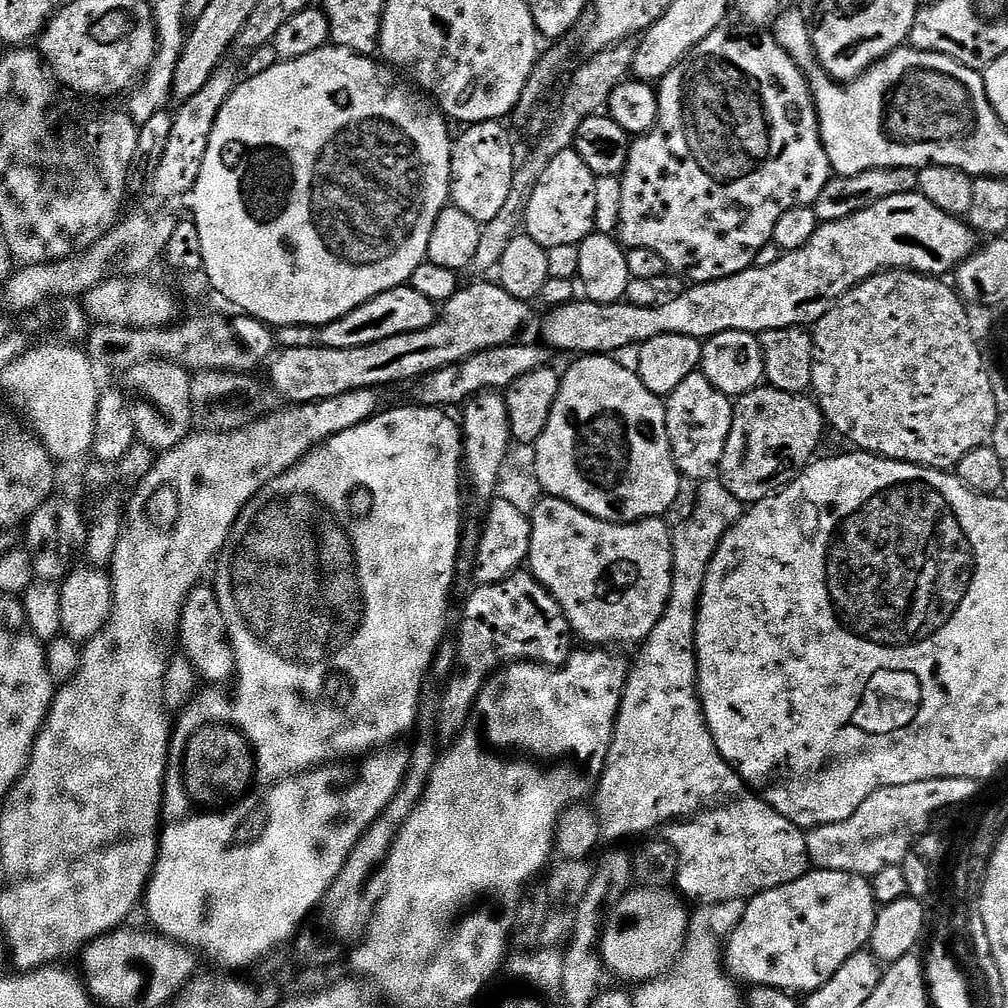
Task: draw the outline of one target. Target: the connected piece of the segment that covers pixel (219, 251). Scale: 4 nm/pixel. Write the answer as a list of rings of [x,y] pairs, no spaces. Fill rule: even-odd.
[[[325,46],[297,60],[289,60],[286,66],[280,67],[284,68],[268,68],[265,72],[250,77],[245,84],[244,81],[237,83],[232,89],[230,98],[224,103],[214,122],[210,146],[206,146],[206,158],[202,158],[202,170],[190,193],[190,216],[201,235],[202,270],[210,278],[213,289],[218,290],[222,283],[232,282],[240,287],[240,297],[236,304],[241,313],[263,320],[269,326],[323,326],[341,320],[350,310],[362,306],[362,302],[386,290],[405,287],[414,270],[427,261],[434,222],[440,211],[450,204],[454,136],[453,133],[448,133],[449,121],[435,103],[417,94],[407,83],[399,84],[396,81],[397,73],[379,59],[360,56],[345,48]]]

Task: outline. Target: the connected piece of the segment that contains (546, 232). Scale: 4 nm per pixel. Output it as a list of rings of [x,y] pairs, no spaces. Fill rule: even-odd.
[[[574,150],[558,154],[558,158],[542,170],[542,178],[538,178],[538,186],[534,186],[530,194],[528,208],[524,211],[523,231],[549,250],[571,249],[582,243],[594,232],[596,178],[590,166],[586,166],[584,159]]]

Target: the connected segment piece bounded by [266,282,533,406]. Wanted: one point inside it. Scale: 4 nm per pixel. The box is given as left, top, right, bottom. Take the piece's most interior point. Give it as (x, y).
(477, 318)

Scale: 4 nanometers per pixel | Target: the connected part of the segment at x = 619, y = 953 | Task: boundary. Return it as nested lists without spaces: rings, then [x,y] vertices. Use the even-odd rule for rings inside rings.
[[[637,887],[629,891],[618,902],[618,906],[610,913],[604,923],[604,931],[600,937],[600,958],[609,973],[621,976],[624,980],[636,980],[635,982],[647,982],[663,976],[684,951],[684,939],[688,936],[689,909],[685,901],[675,891],[663,888]]]

